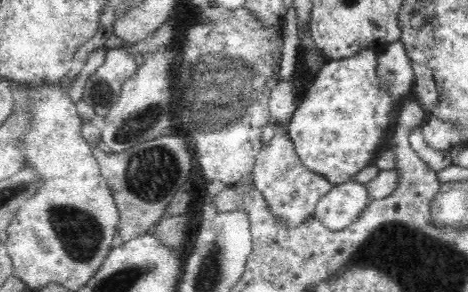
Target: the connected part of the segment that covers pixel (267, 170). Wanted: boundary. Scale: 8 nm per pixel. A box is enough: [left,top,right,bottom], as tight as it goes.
[251,124,339,228]

